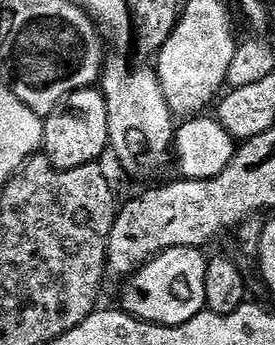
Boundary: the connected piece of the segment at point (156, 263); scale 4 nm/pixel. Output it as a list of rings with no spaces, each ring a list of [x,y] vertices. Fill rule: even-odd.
[[[167,248],[146,261],[133,276],[125,281],[121,311],[149,324],[180,326],[202,313],[204,298],[204,274],[207,257],[197,248]]]

